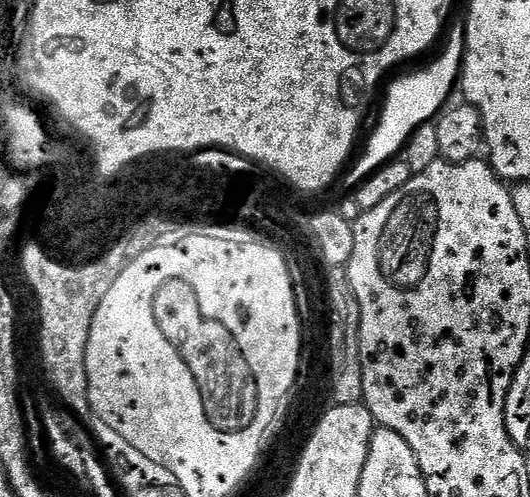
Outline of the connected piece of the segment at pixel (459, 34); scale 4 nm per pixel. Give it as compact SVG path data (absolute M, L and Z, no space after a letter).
M458 21L458 24L451 31L449 28L447 39L448 43L444 51L436 61L424 69L402 76L389 87L380 113L380 119L362 157L358 161L356 159L345 172L344 178L346 177L350 187L360 185L379 166L385 165L387 161L395 158L401 152L414 130L433 120L447 104L446 99L453 85L455 88L457 84L461 64L465 56L465 24Z

